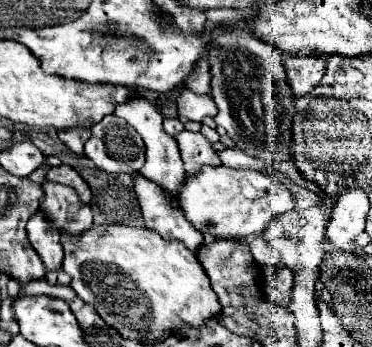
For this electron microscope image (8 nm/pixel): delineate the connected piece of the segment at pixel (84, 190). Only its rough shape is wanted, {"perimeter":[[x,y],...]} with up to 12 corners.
{"perimeter":[[69,165],[49,169],[45,179],[75,189],[91,201],[91,189]]}

